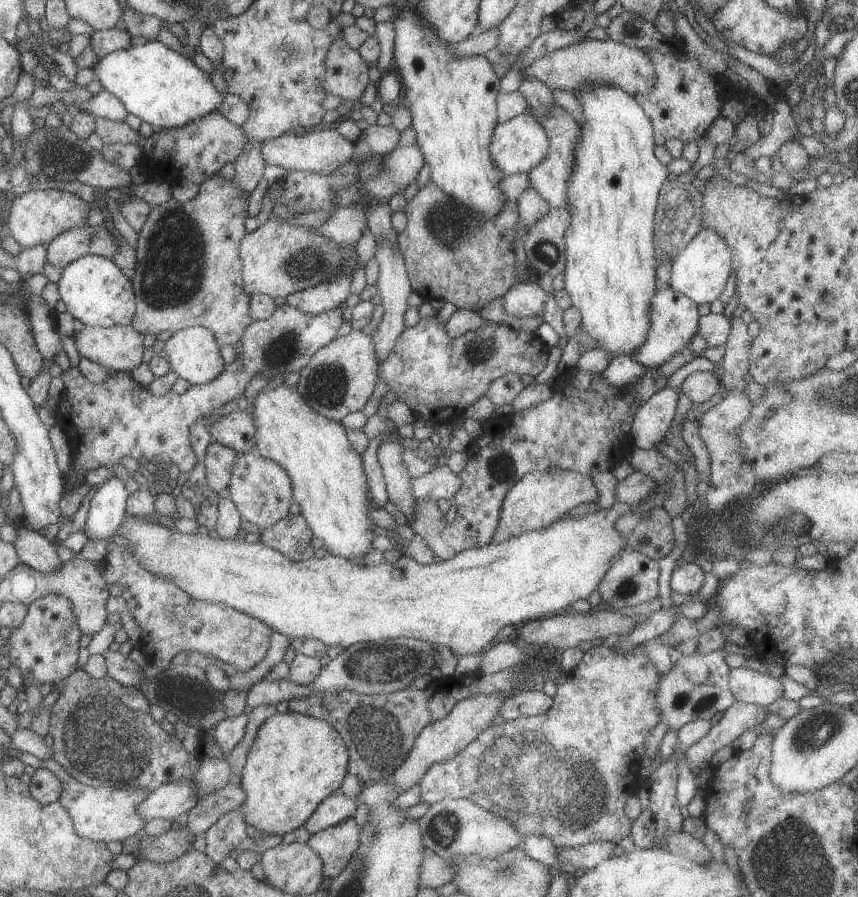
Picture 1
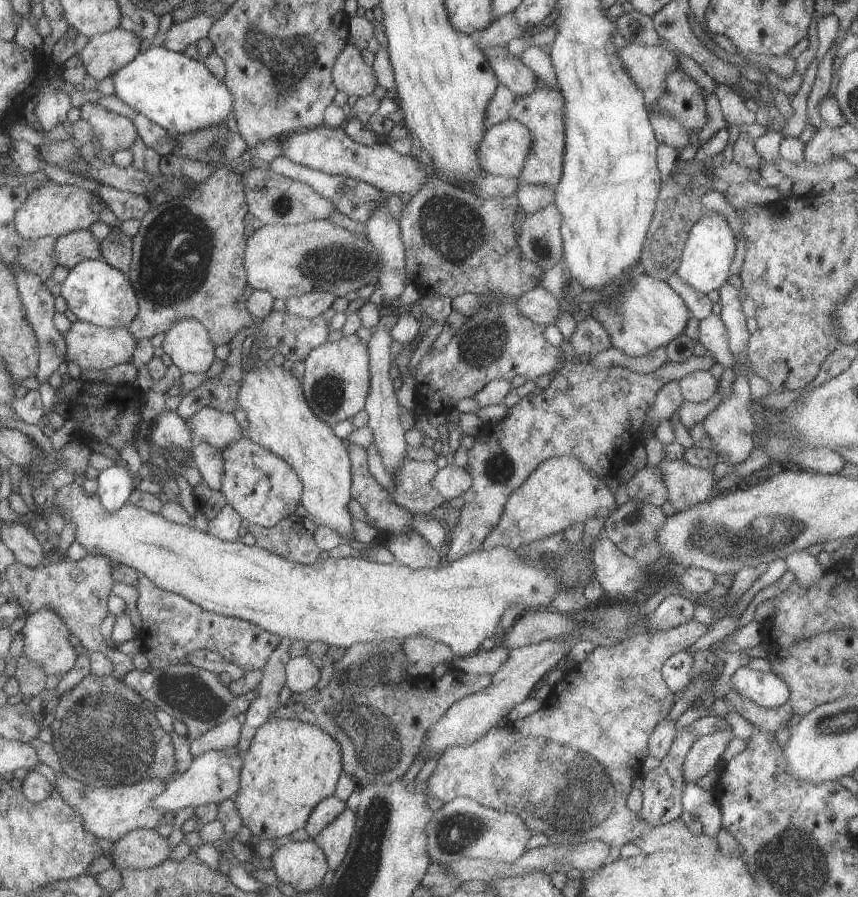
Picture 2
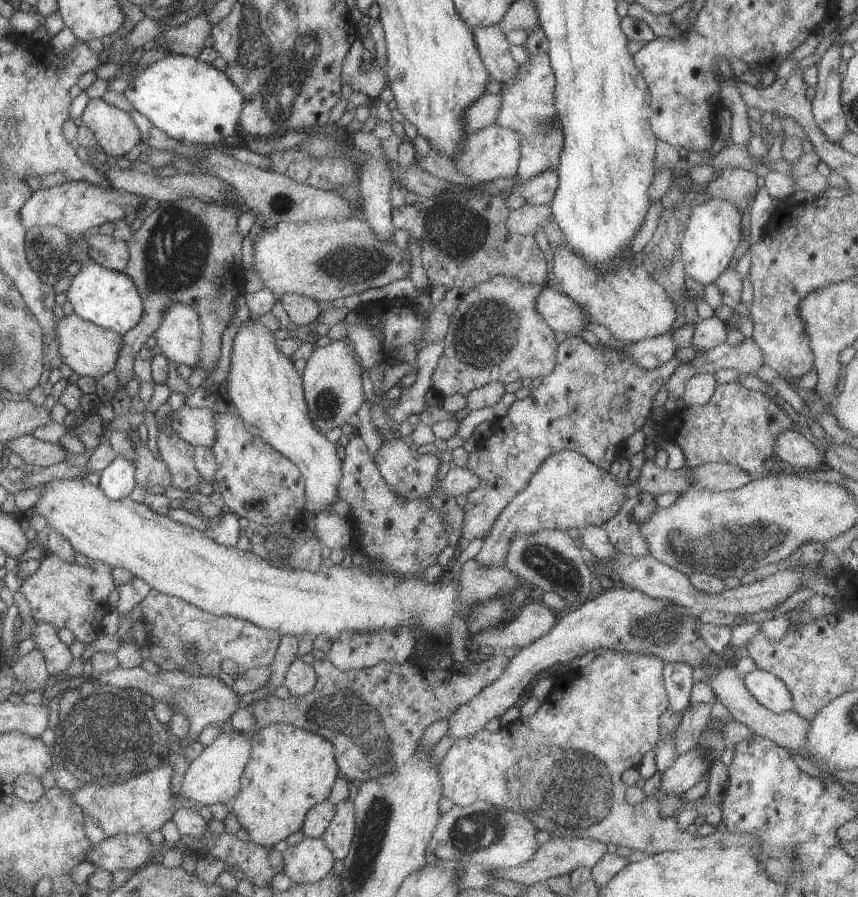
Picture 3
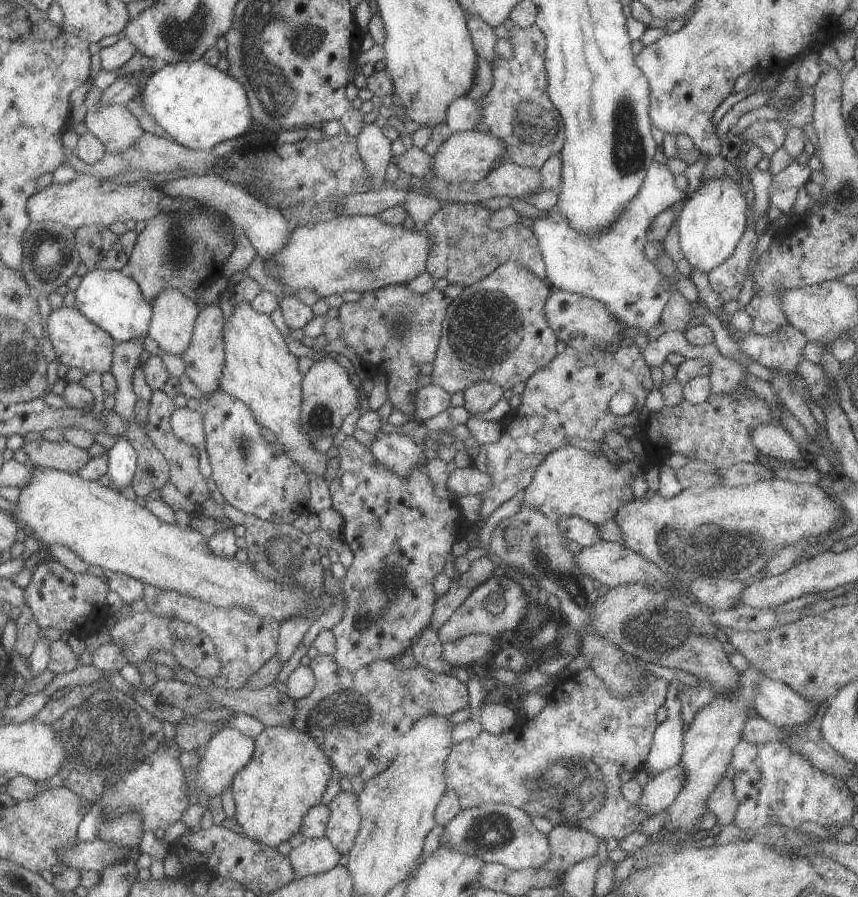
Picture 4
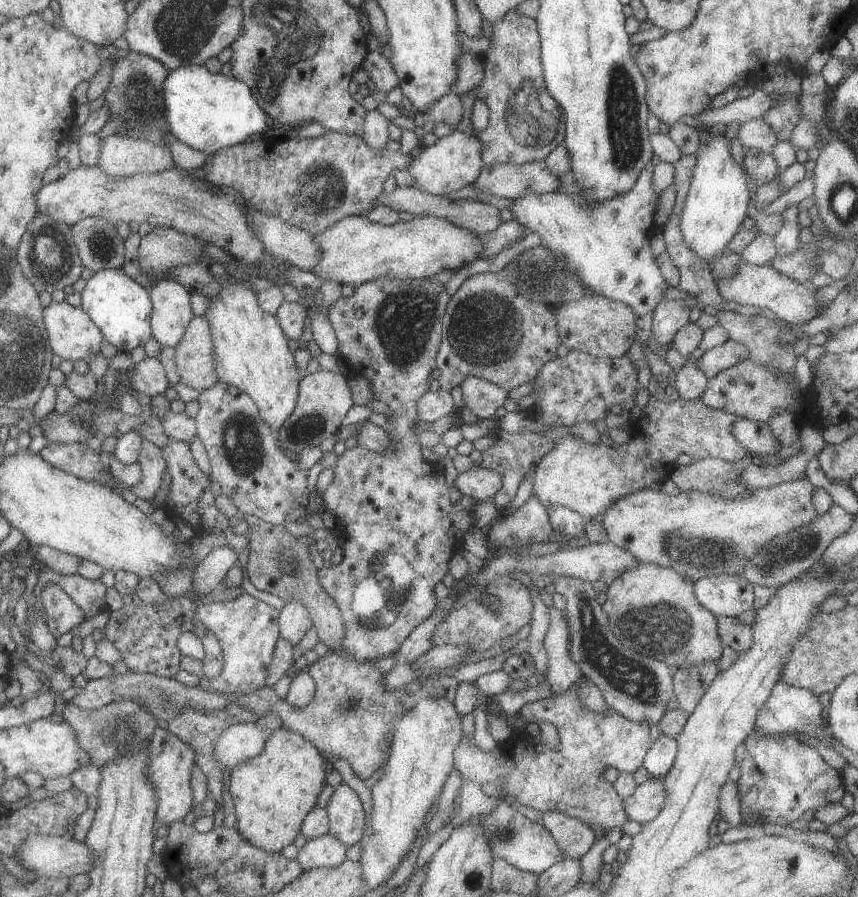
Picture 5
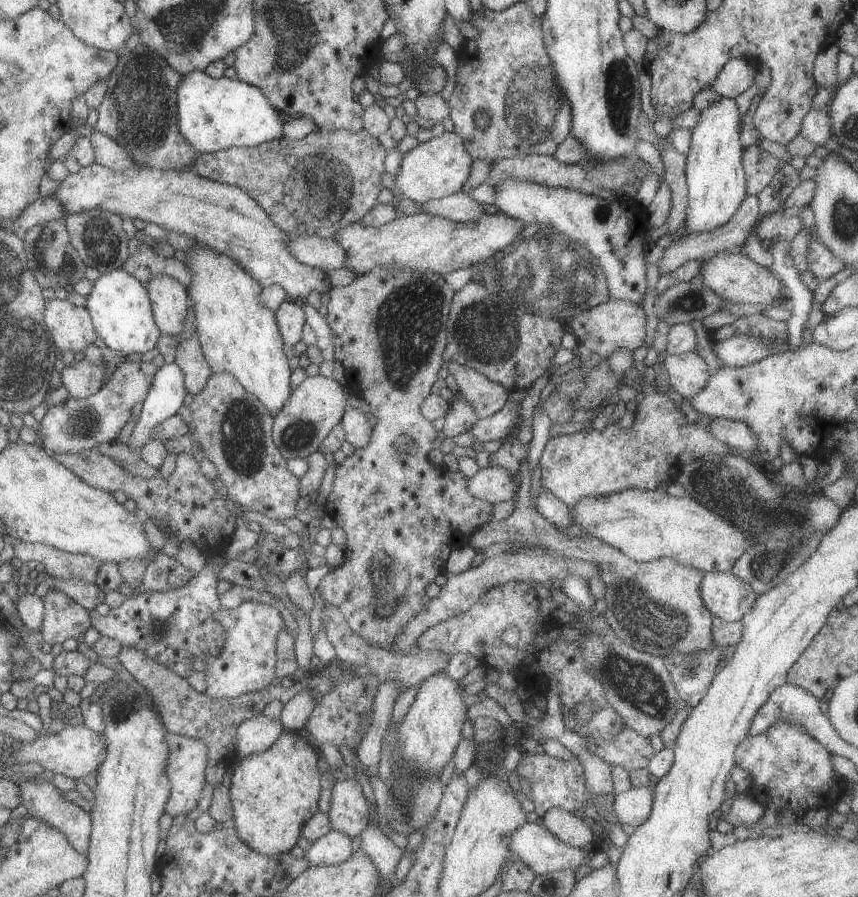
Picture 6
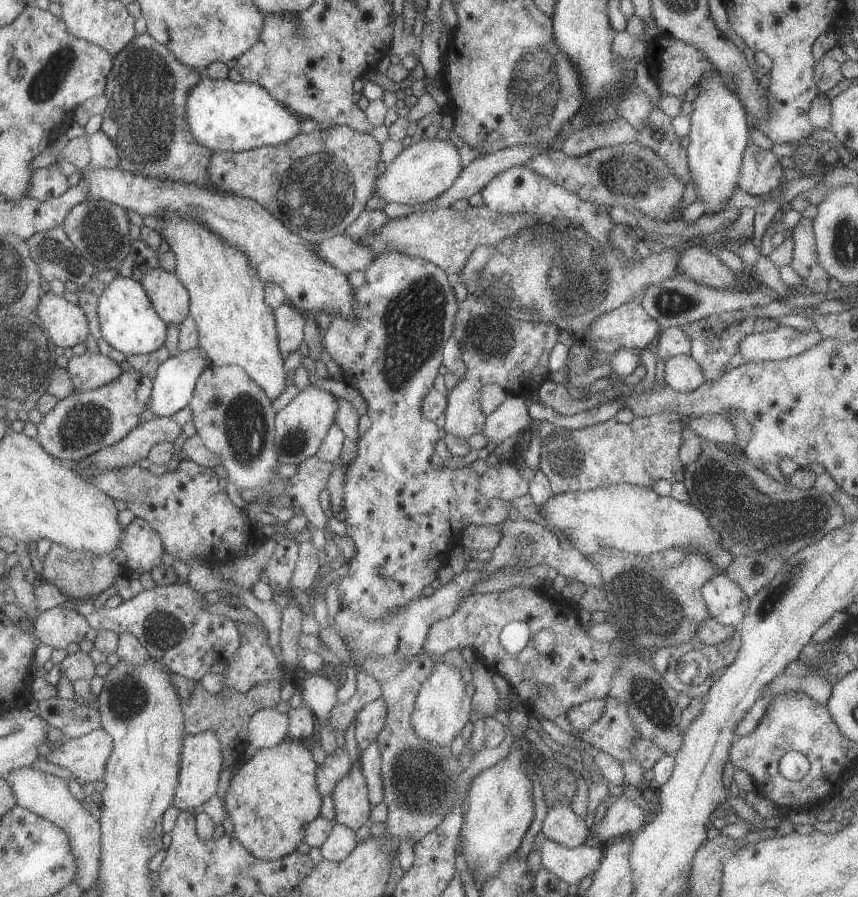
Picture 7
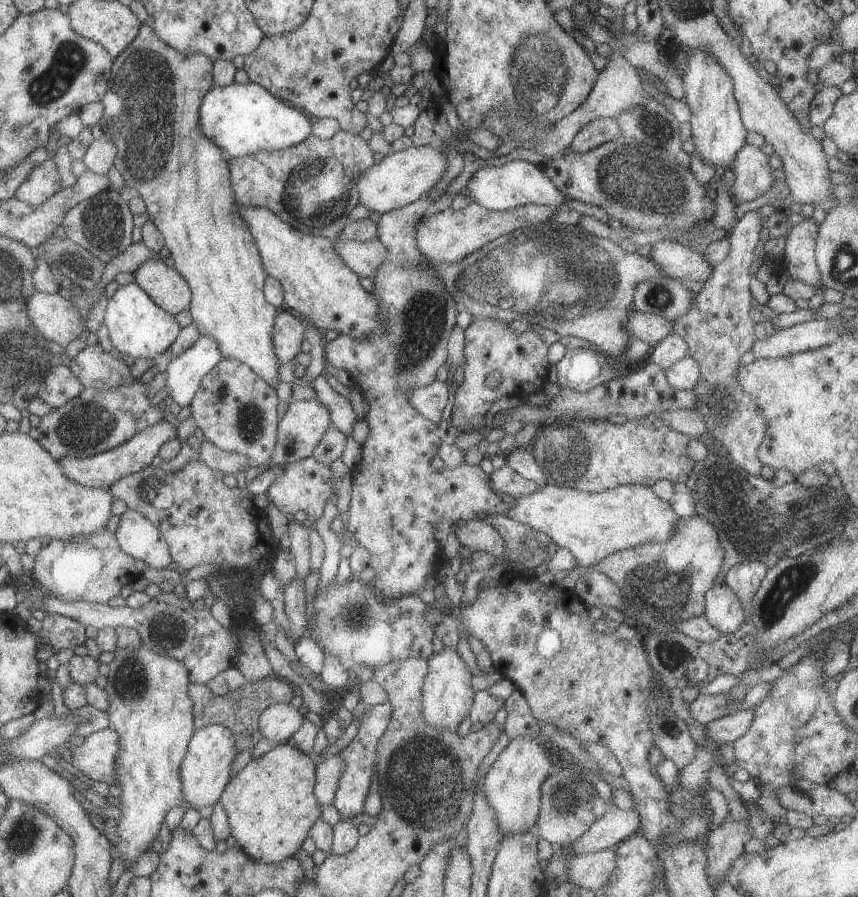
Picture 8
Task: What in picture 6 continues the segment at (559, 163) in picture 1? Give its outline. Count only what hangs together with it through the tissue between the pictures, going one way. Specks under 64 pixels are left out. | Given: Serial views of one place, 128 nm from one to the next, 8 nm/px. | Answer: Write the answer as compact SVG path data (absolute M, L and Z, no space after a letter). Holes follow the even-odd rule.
M526 1L516 2L498 12L485 7L482 10L482 14L473 11L473 18L469 21L480 30L480 37L476 40L476 54L470 54L458 62L454 90L448 98L450 118L454 122L453 131L464 140L466 152L472 160L494 162L506 158L510 153L553 155L558 145L571 134L572 106L556 84L552 62L544 44L543 16L534 14ZM485 109L488 110L490 124L481 129L475 124L475 115Z

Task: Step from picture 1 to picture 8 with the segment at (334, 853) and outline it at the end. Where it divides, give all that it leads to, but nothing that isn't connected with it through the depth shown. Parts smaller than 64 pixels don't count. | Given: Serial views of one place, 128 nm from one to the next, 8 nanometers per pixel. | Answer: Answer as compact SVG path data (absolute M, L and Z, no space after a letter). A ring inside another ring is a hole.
M390 701L379 705L371 705L367 708L361 716L358 733L348 746L338 752L338 756L345 762L345 768L340 777L333 805L338 809L344 821L364 813L364 804L372 784L372 778L375 777L377 772L377 746L380 742L380 737L386 732L390 724L392 711L393 706Z

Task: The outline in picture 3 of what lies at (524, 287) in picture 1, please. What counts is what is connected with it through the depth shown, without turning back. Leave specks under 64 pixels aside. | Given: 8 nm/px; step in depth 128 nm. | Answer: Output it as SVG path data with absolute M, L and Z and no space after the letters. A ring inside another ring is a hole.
M550 285L543 286L542 293L536 298L535 310L554 330L566 336L580 336L585 330L585 321L591 322L589 315L565 293L555 292Z

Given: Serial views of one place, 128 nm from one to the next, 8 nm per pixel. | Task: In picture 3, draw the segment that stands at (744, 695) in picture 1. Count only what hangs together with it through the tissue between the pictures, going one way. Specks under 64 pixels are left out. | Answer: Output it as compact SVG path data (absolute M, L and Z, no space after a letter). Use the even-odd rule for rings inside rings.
M757 669L742 678L746 689L771 712L793 711L793 701L786 684L774 674Z

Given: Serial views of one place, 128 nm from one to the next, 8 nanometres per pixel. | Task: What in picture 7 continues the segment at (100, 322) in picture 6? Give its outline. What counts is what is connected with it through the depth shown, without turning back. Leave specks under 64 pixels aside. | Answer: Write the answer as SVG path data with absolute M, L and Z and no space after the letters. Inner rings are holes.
M119 275L99 296L98 318L103 339L124 354L150 354L164 346L168 324L158 316L141 282Z

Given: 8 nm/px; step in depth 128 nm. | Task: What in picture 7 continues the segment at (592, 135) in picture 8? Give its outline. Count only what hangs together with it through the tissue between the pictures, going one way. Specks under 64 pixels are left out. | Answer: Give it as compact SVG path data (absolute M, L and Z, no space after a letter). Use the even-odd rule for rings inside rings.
M621 117L610 124L586 125L566 138L561 150L568 156L580 157L596 149L630 142L637 142L636 130Z

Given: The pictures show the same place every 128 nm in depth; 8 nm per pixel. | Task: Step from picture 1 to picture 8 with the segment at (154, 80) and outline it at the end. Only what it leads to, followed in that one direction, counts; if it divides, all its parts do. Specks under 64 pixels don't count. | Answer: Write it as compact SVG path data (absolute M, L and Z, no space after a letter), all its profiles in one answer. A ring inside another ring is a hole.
M249 81L245 84L232 83L230 86L215 85L200 106L200 130L219 146L227 157L238 158L258 152L278 152L302 144L312 135L313 119L276 98L262 85Z

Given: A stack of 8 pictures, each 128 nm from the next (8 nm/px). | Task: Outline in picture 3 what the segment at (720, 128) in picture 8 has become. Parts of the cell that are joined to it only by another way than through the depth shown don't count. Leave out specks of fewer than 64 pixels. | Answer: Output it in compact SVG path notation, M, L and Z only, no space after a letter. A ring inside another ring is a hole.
M711 198L703 204L693 204L693 210L680 246L685 272L698 284L713 284L729 267L734 265L734 252L742 239L742 212L730 202Z

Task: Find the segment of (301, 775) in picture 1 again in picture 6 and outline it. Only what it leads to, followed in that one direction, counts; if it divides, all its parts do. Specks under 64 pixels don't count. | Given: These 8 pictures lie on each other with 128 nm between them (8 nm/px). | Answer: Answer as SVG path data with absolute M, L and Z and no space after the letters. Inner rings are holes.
M284 731L276 742L258 754L238 757L229 791L233 804L233 820L238 836L252 850L274 856L290 853L302 836L303 826L316 814L324 779L318 769L319 756L297 732Z

